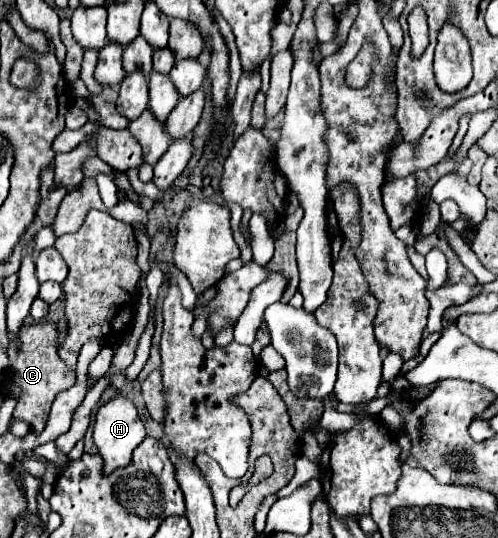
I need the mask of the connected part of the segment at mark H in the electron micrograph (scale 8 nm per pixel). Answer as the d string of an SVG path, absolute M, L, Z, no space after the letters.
M115 396L97 410L95 426L93 426L93 440L99 448L99 454L105 460L107 472L117 470L119 466L127 466L127 462L131 462L131 452L143 438L145 438L145 428L143 428L143 422L131 400L127 400L123 396Z

